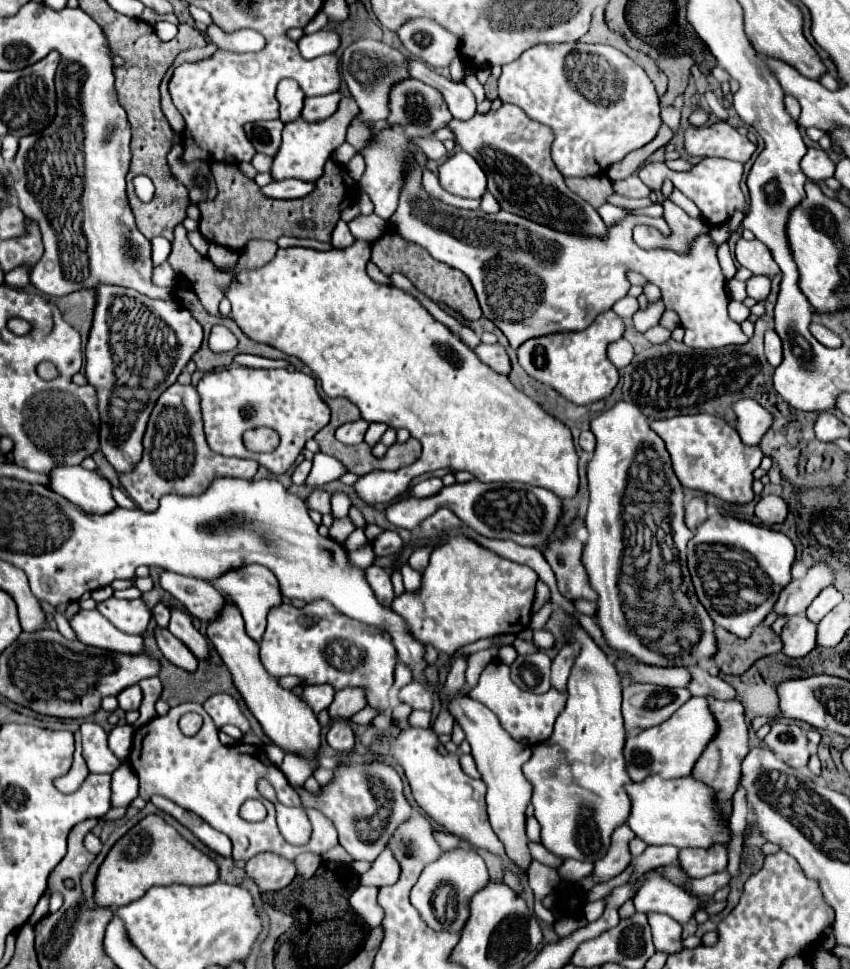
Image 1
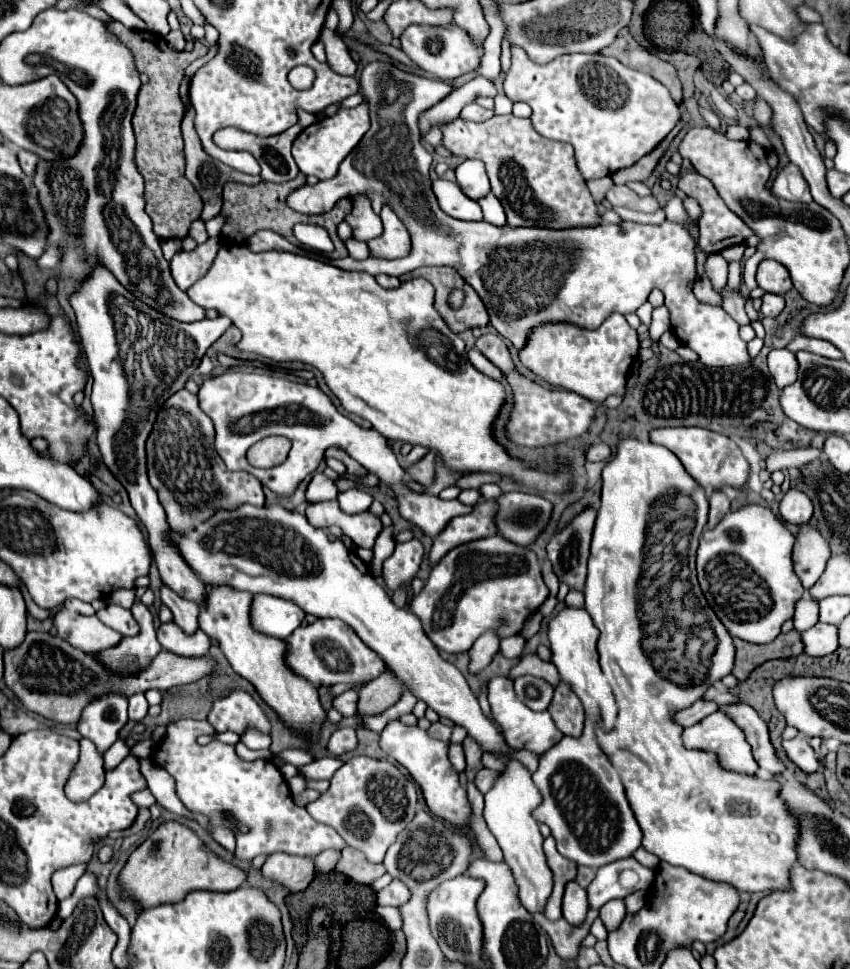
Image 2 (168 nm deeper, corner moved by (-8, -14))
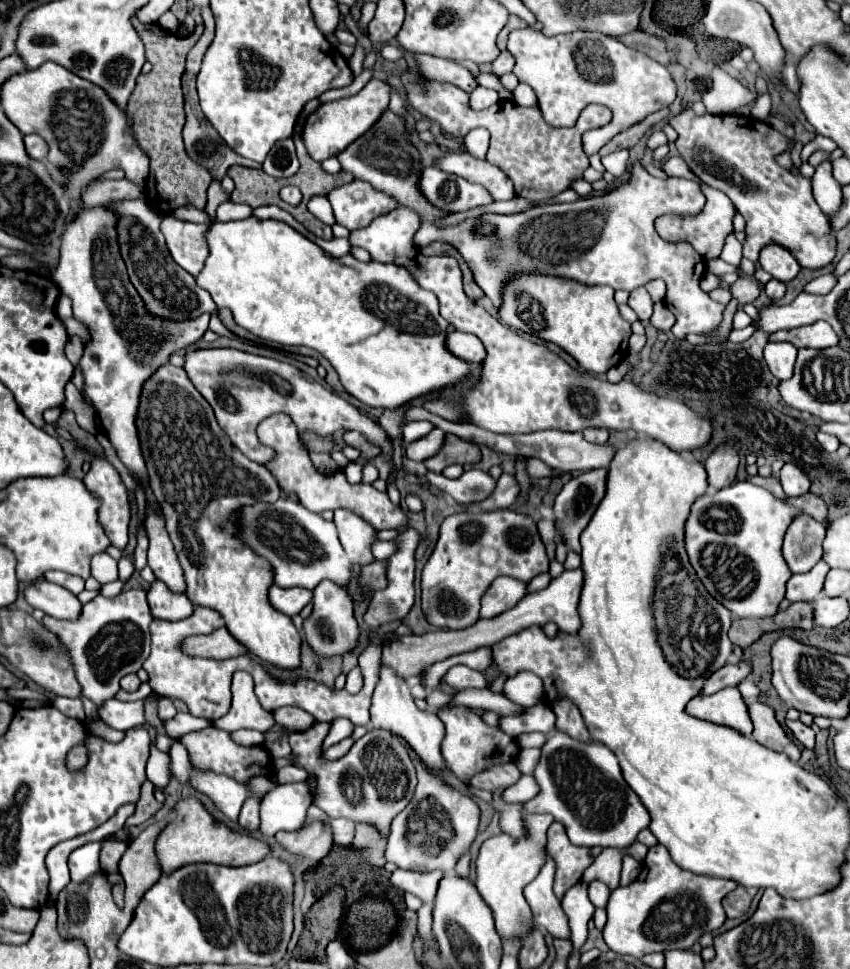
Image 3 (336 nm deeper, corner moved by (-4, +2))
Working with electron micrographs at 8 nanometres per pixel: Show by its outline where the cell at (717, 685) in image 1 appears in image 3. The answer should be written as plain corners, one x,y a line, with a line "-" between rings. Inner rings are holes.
762,702
748,704
748,710
750,710
752,722
754,722
752,738
756,742
760,742
762,746
774,748
776,752
786,752
792,762
798,762
800,748
786,736
786,732
782,730
782,726
778,724
778,720
774,716
774,710

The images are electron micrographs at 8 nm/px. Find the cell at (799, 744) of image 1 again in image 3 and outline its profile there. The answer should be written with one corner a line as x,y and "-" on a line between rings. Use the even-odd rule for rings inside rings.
786,720
786,726
790,728
790,732
794,734
794,738
800,742
800,744
804,744
806,748
814,748
814,732
812,732
812,728
810,726
806,726
806,724
802,724
800,720

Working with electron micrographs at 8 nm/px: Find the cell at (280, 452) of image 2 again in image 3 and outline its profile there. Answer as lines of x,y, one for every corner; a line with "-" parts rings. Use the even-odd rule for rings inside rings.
272,414
270,418
262,420
258,426
258,438
264,446
270,446
274,450
274,458
266,464
266,468
274,474
284,494
296,494
296,498
312,512
324,512
324,510
336,510
336,508
350,508
364,520
368,520
376,530
384,528
400,528
408,524
408,514
390,502
386,492
378,492
370,484
350,484
344,476
344,472
336,472
332,476
320,474
316,466
312,464
308,450
300,444
296,424
288,414

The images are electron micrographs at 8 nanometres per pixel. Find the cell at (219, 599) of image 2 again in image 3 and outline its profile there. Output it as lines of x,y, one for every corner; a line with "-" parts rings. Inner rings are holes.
172,364
160,366
142,384
136,428
142,446
142,456
146,460
150,488
166,516
166,528
184,570
186,594
190,602
218,610
226,622
226,628
236,640
240,640
250,650
250,654
260,656
266,662
276,664
280,668
296,668
300,664
302,638
292,618
278,612
268,600
268,588
274,584
274,572
270,570
272,566
266,562
266,558
256,554
248,544
234,536
238,534
238,524
232,524
238,522
238,518
234,516
238,516
238,512
244,506
256,502
276,502
280,498
282,492
276,478
266,466
248,460
230,442
226,432
218,426
210,404
194,388
186,372

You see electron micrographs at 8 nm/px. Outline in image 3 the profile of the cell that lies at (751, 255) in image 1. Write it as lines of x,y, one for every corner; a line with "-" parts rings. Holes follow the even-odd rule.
770,244
762,248
760,264
768,274
772,274
780,282
790,282
800,272
800,264
796,262
796,258
778,244

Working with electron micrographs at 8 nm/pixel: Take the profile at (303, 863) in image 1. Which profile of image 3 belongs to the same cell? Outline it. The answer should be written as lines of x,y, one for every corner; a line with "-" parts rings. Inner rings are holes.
336,818
330,822
332,824
332,832
334,832
334,840
340,846
350,846
352,838
354,838
354,828
356,822
350,822
348,818

